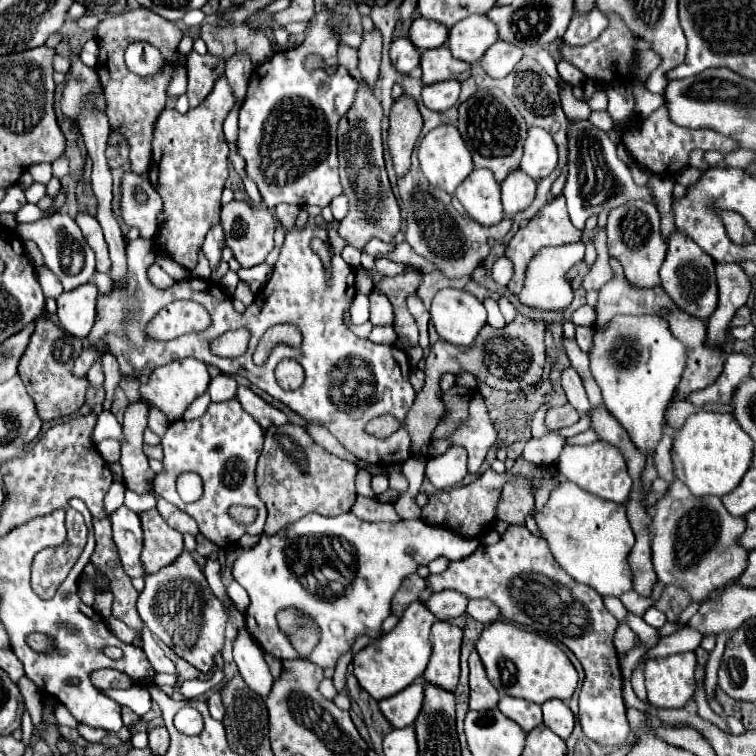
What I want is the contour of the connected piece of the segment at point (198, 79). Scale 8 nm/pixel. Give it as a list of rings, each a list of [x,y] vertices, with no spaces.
[[[191,52],[187,56],[187,96],[191,106],[199,106],[211,92],[215,80],[223,74],[225,70],[225,58],[205,54],[199,56],[197,52]]]

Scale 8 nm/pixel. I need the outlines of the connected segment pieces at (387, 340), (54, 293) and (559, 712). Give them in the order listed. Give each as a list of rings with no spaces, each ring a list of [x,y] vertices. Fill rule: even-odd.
[[[375,326],[371,330],[371,334],[367,336],[367,340],[377,342],[377,344],[395,344],[397,334],[395,334],[393,326]]]
[[[41,266],[37,268],[37,280],[45,292],[45,296],[51,296],[51,298],[57,298],[61,292],[63,292],[63,286],[59,282],[59,278],[47,268],[47,266]]]
[[[547,700],[547,704],[543,704],[543,722],[557,736],[567,740],[569,734],[573,732],[575,716],[573,716],[573,712],[569,710],[569,706],[565,702],[561,702],[561,700]]]

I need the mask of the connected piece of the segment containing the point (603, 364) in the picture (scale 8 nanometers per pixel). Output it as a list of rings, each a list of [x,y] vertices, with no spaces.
[[[615,316],[615,320],[603,332],[595,328],[593,348],[589,350],[589,360],[591,360],[593,378],[597,380],[603,392],[603,404],[607,406],[607,410],[627,430],[633,444],[641,450],[643,456],[653,454],[663,434],[665,408],[669,400],[673,398],[673,392],[683,374],[683,364],[687,360],[687,352],[683,344],[675,340],[671,330],[667,328],[667,322],[659,316]]]

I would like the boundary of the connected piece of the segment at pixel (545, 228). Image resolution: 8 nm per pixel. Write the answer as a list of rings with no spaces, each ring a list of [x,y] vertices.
[[[563,194],[557,196],[555,200],[551,200],[545,208],[541,208],[541,212],[527,224],[521,226],[517,230],[517,234],[511,238],[511,242],[505,248],[505,256],[513,262],[513,278],[507,284],[507,290],[511,294],[519,294],[519,288],[523,286],[523,272],[531,260],[531,256],[535,256],[535,252],[543,246],[563,246],[563,244],[571,244],[571,242],[579,242],[581,238],[581,230],[577,230],[567,214],[567,206],[563,200]]]

